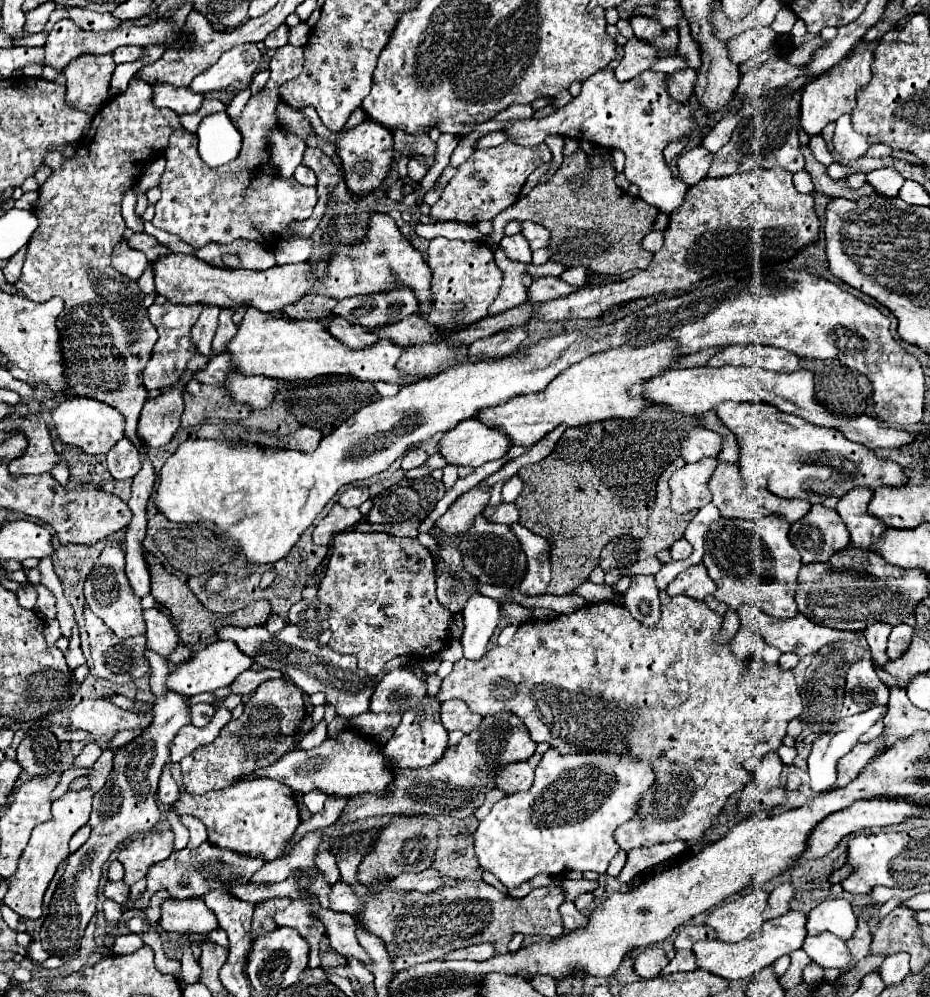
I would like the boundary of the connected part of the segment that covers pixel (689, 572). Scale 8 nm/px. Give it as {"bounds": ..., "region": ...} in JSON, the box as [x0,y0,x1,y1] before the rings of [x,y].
{"bounds":[666,565,716,601],"region":[[[692,565],[688,567],[684,573],[680,573],[668,587],[666,593],[668,595],[688,595],[696,601],[704,601],[706,595],[712,595],[716,591],[714,581],[708,577],[706,567],[700,565]]]}

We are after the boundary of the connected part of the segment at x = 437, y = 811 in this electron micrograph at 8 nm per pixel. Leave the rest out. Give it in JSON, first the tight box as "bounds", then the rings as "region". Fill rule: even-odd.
{"bounds":[338,713,536,825],"region":[[[514,713],[484,717],[474,733],[464,735],[456,747],[448,747],[434,765],[422,769],[396,767],[392,773],[394,781],[386,787],[386,793],[362,793],[358,797],[350,797],[346,813],[342,813],[338,823],[346,825],[378,815],[452,815],[464,819],[472,815],[478,805],[482,805],[484,795],[494,789],[496,767],[526,761],[534,755],[534,751],[536,743],[530,739],[530,733],[526,725],[522,725],[520,717]],[[476,769],[480,769],[480,775],[476,775]]]}

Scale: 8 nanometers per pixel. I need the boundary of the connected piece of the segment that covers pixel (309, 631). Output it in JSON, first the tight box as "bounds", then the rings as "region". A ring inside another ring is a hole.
{"bounds":[290,599,330,639],"region":[[[300,599],[290,609],[290,623],[300,625],[306,639],[318,639],[328,629],[330,607],[318,599]]]}

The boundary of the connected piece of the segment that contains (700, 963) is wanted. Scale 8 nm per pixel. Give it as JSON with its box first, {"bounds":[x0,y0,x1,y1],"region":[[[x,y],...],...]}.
{"bounds":[692,911,806,981],"region":[[[790,911],[778,919],[766,921],[762,925],[762,929],[754,931],[740,943],[722,943],[718,939],[716,941],[698,941],[692,947],[692,953],[696,957],[696,967],[702,971],[708,971],[708,973],[714,973],[726,981],[738,981],[738,979],[752,977],[752,975],[760,973],[764,967],[772,965],[778,957],[800,949],[804,943],[804,937],[806,937],[806,935],[802,935],[804,925],[806,925],[804,913]]]}

